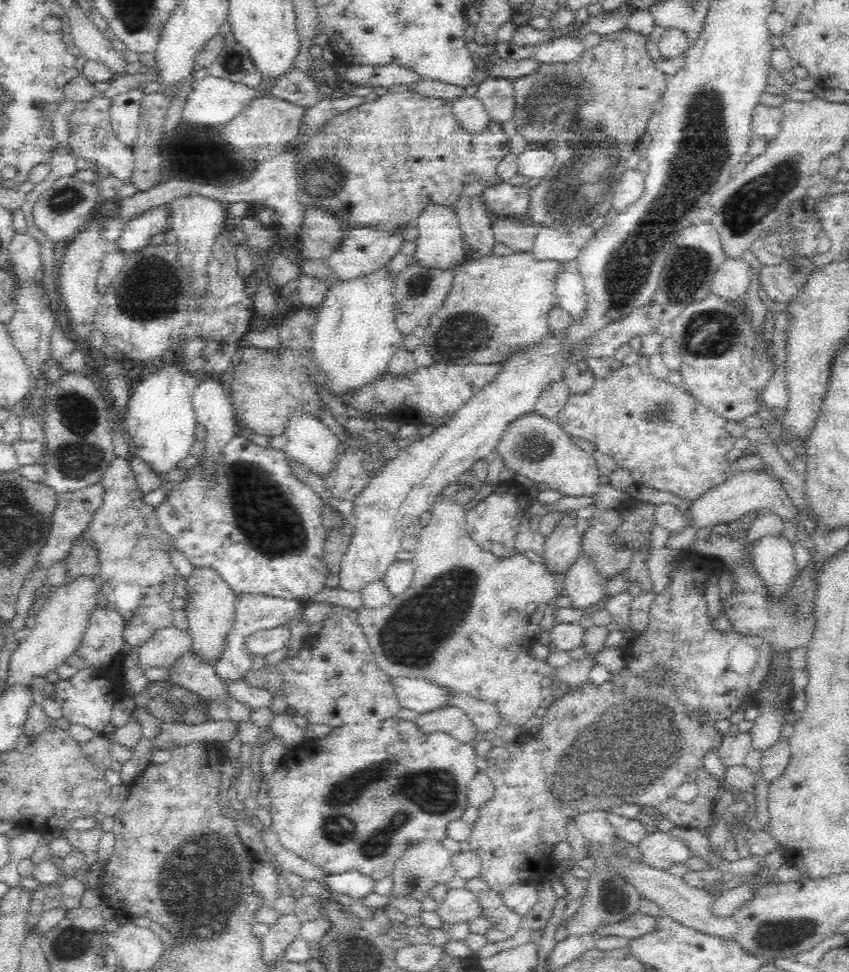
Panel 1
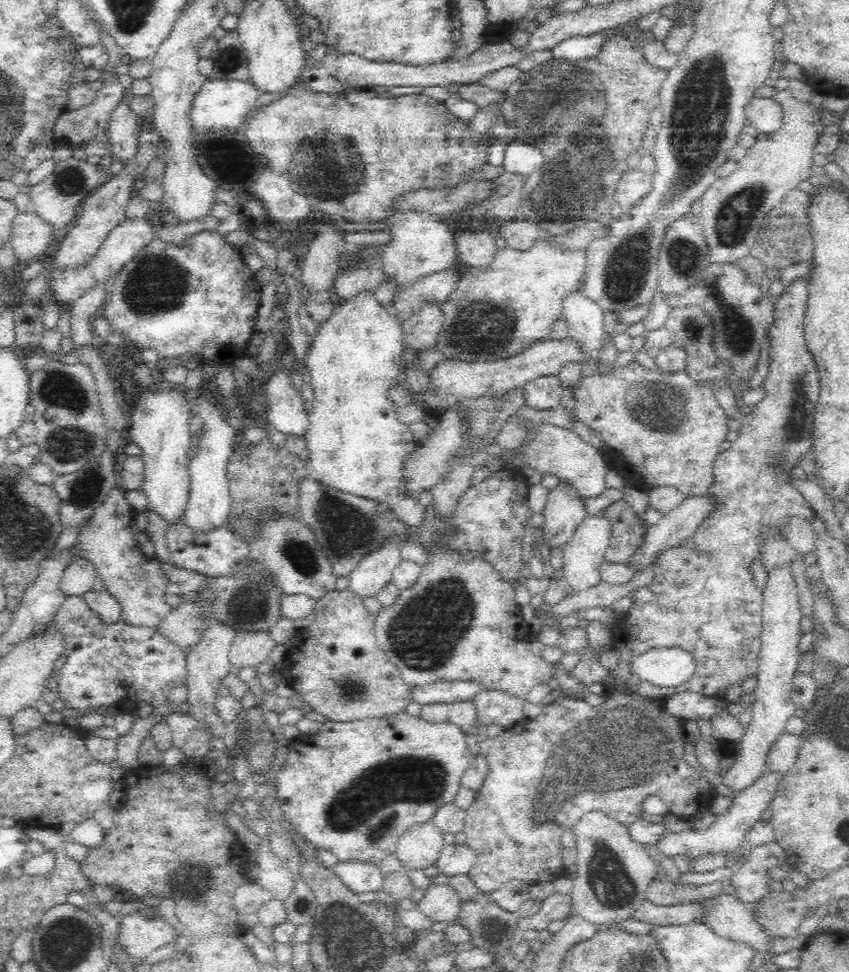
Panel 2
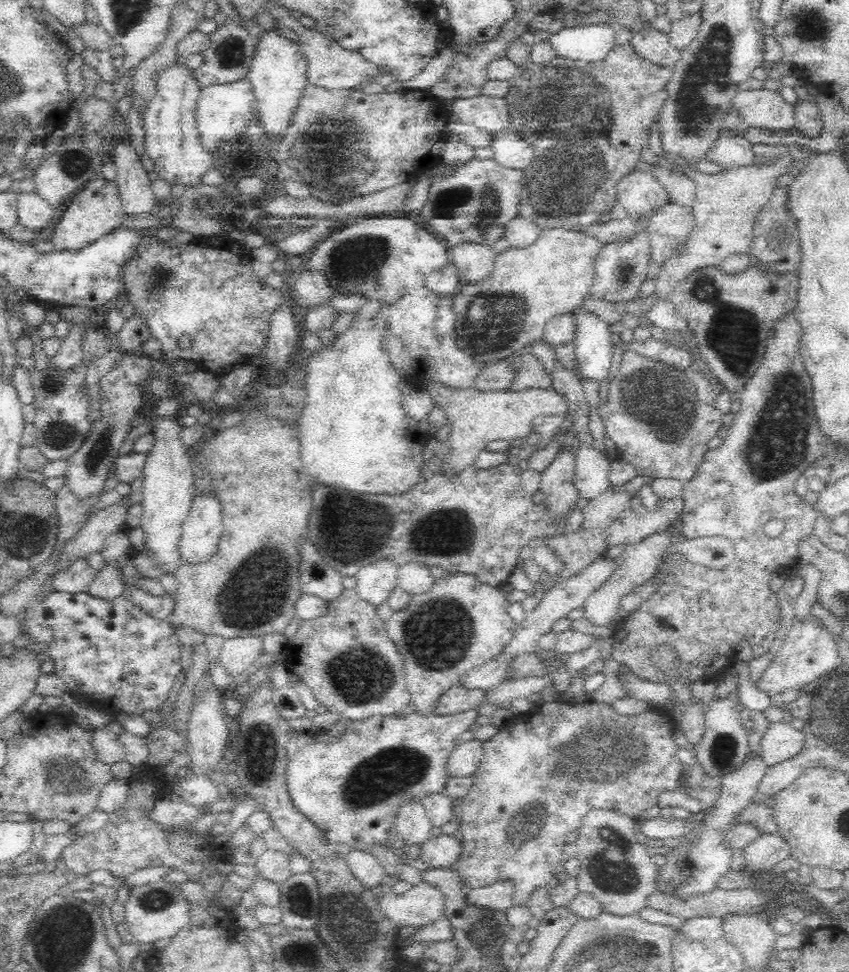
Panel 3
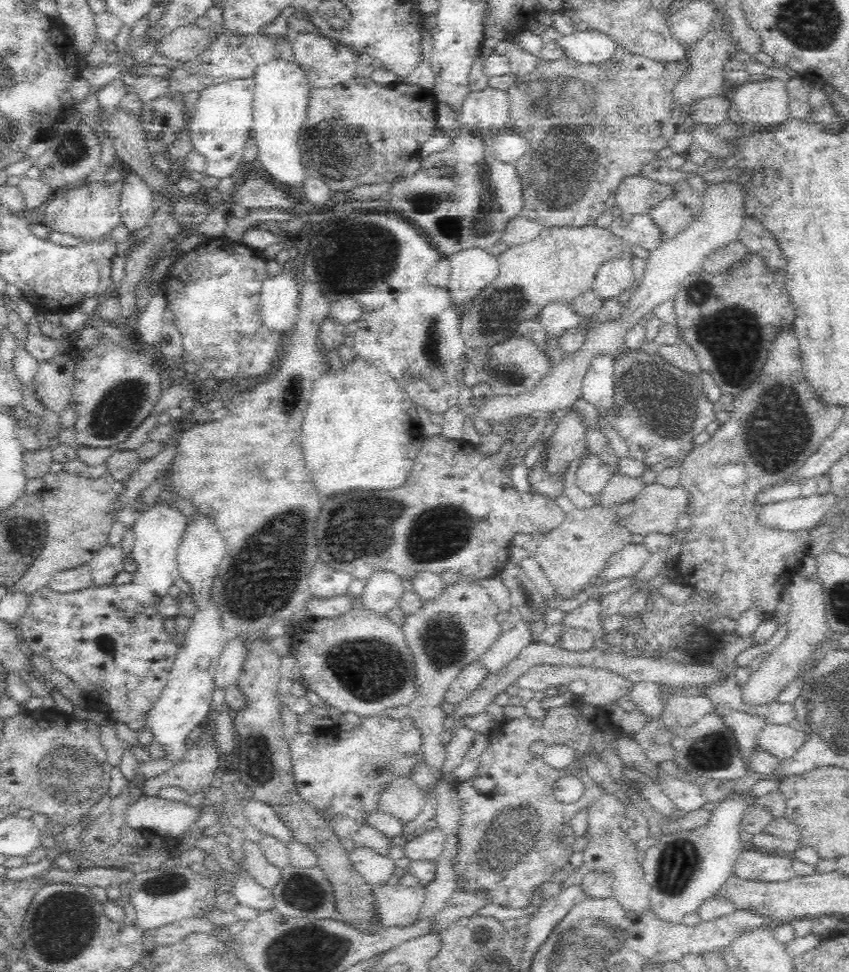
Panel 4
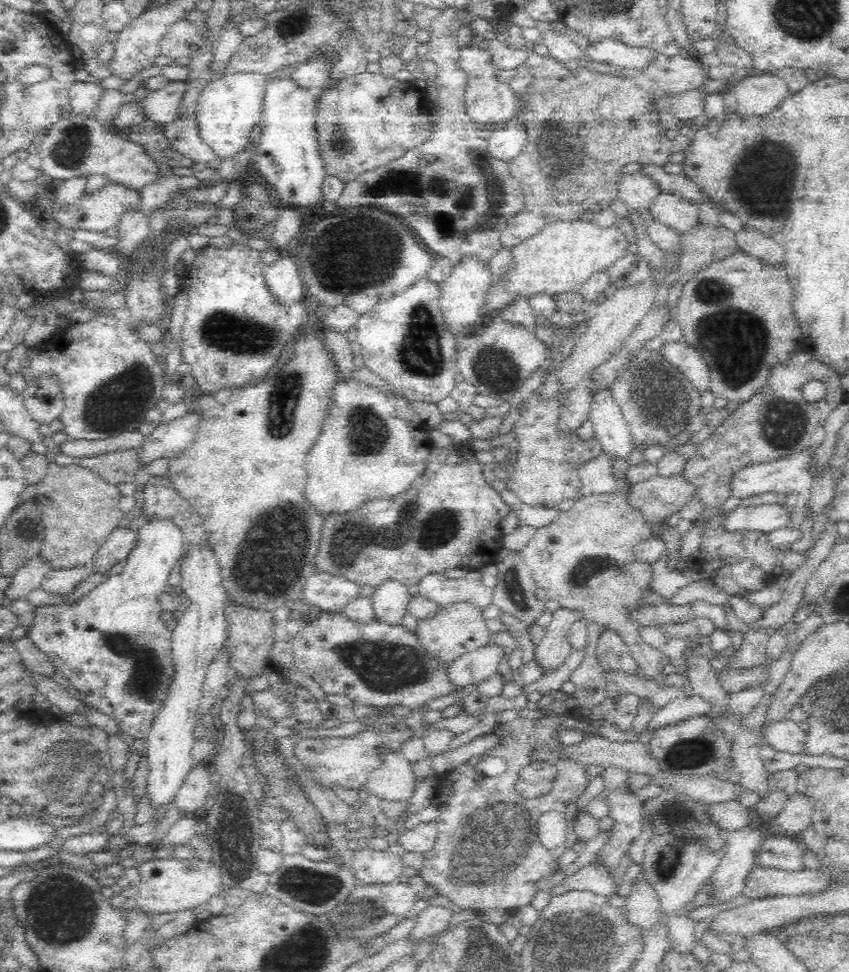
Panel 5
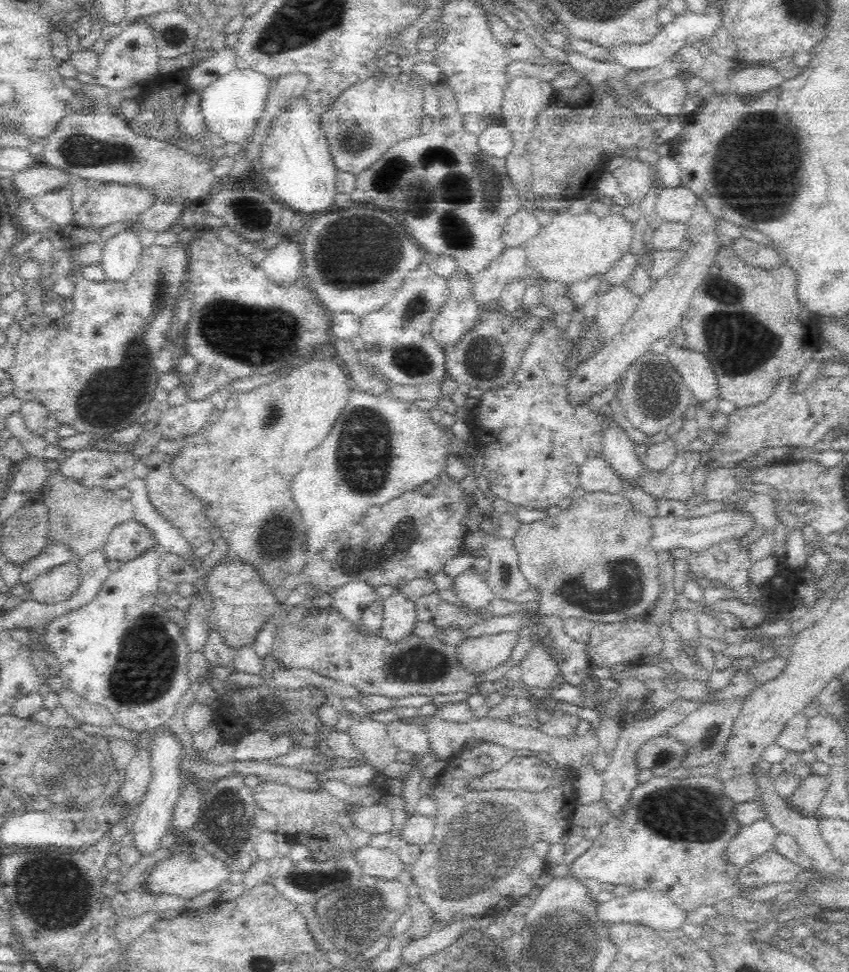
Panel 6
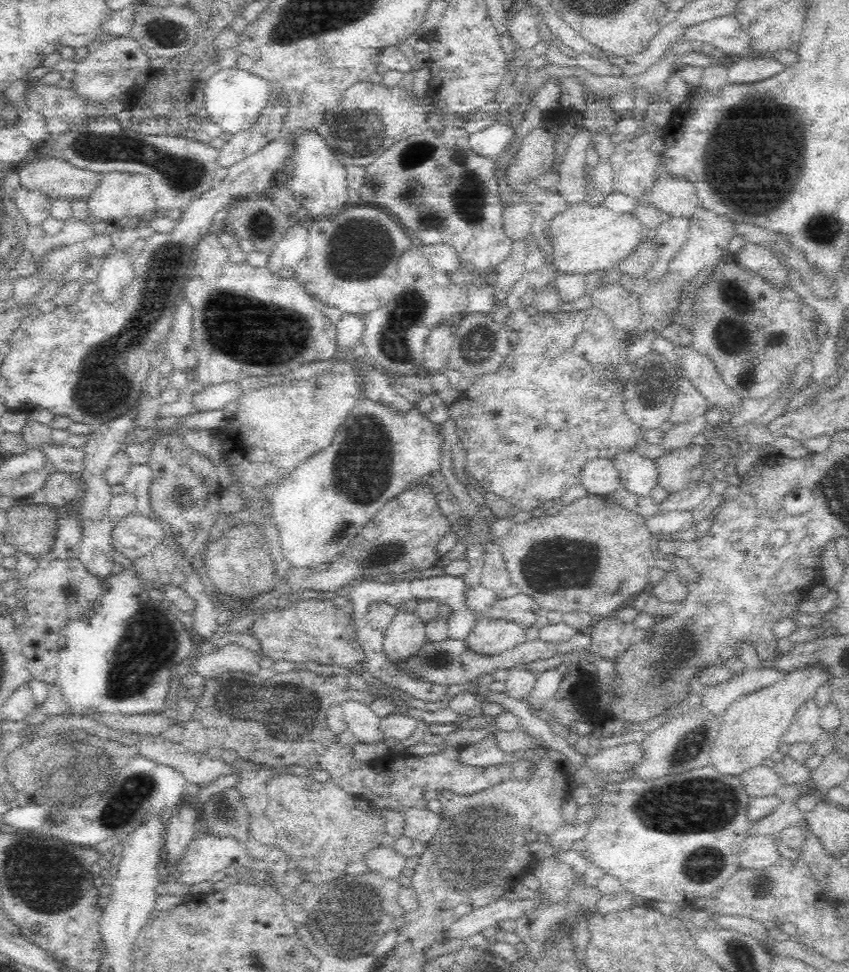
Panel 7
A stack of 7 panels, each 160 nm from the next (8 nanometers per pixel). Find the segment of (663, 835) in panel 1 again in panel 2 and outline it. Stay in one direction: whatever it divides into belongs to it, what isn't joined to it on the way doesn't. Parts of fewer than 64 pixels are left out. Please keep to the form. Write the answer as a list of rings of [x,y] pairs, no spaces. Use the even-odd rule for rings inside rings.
[[[766,771],[760,778],[754,781],[752,786],[748,786],[742,793],[738,793],[736,798],[731,802],[730,810],[722,816],[718,816],[713,824],[706,830],[695,830],[693,828],[684,829],[677,833],[664,834],[658,842],[655,843],[655,847],[658,852],[666,857],[674,857],[678,854],[686,854],[692,858],[702,856],[712,851],[728,851],[734,852],[738,846],[745,840],[745,830],[751,827],[757,820],[760,820],[760,816],[764,814],[764,810],[768,809],[774,794],[778,791],[780,782],[784,780],[786,773],[776,771]]]

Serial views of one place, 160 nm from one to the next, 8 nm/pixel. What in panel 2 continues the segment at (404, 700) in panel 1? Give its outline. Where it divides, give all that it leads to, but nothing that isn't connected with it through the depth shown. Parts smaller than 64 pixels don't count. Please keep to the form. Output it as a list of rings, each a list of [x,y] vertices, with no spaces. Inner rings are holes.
[[[474,679],[441,680],[428,686],[411,688],[412,702],[421,706],[437,702],[472,701],[476,694],[483,690],[482,681]]]

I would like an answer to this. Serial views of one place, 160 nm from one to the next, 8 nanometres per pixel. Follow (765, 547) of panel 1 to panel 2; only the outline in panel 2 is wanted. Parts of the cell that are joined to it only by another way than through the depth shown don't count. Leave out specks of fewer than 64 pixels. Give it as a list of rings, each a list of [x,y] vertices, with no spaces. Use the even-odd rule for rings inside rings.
[[[791,565],[776,568],[768,573],[761,612],[761,652],[757,670],[757,686],[752,702],[752,719],[746,727],[741,740],[741,749],[737,759],[723,771],[724,786],[728,790],[742,793],[752,786],[757,778],[766,772],[766,758],[772,745],[785,731],[787,720],[794,715],[796,709],[791,699],[791,682],[796,674],[795,668],[799,659],[798,645],[800,635],[800,619],[798,592]]]

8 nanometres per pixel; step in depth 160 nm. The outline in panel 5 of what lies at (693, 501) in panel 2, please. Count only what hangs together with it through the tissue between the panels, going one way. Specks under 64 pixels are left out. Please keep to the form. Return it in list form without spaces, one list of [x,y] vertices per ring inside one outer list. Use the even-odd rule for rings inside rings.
[[[553,607],[548,618],[546,634],[534,648],[534,655],[531,658],[540,667],[542,674],[549,675],[558,670],[570,656],[572,649],[567,640],[568,629],[578,619],[582,619],[579,610]]]

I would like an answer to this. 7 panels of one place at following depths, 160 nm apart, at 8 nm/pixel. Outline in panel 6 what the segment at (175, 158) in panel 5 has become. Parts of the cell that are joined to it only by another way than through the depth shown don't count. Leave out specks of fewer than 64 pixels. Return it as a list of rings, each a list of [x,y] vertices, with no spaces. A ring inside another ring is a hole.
[[[192,62],[188,68],[182,68],[174,74],[159,74],[157,78],[151,79],[146,89],[138,94],[136,100],[140,100],[140,110],[129,120],[129,127],[137,135],[158,139],[162,142],[171,142],[177,147],[192,151],[192,153],[204,153],[205,151],[210,153],[208,145],[186,138],[186,134],[180,130],[180,122],[178,122],[178,118],[183,113],[186,98],[192,93],[188,77],[196,66],[199,66],[199,63]]]

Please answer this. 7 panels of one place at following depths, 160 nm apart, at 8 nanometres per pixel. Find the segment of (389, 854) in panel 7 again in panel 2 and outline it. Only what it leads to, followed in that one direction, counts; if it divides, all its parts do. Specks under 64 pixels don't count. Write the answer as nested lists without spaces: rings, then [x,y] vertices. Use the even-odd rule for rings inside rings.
[[[348,859],[333,866],[334,873],[356,894],[382,890],[384,874],[376,863],[362,859]]]

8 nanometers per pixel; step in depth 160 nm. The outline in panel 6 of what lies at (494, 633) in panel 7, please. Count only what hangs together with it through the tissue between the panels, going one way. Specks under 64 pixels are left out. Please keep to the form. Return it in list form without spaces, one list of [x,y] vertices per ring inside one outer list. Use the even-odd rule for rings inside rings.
[[[518,632],[495,633],[470,637],[457,646],[457,655],[464,667],[484,674],[507,662],[519,641]]]

